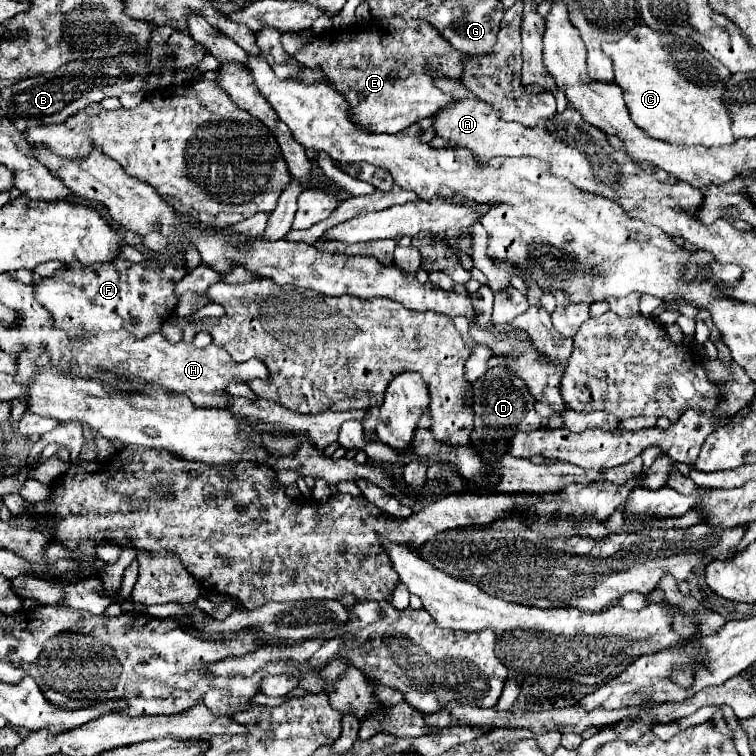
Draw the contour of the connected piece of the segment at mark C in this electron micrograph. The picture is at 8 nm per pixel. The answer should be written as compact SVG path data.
M636 25L624 39L606 43L606 55L614 61L614 83L624 91L624 101L628 105L632 121L650 137L682 145L724 145L736 141L730 131L732 119L722 99L724 83L732 75L718 59L700 49L696 43L682 37L676 39L674 35L658 33L648 25Z

